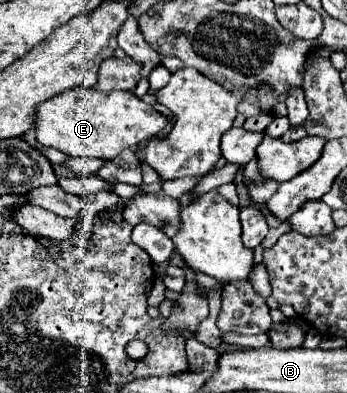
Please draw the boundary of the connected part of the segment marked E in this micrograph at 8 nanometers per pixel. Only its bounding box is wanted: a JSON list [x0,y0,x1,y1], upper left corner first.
[35,88,167,160]

